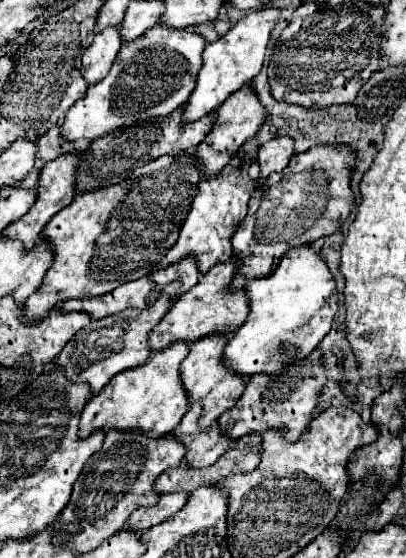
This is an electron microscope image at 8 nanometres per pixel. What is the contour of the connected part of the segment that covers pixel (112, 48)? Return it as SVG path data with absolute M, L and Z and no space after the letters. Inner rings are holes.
M105 28L103 32L95 34L95 40L83 52L83 66L81 66L83 78L89 84L95 84L107 76L119 52L119 46L121 46L119 28Z

